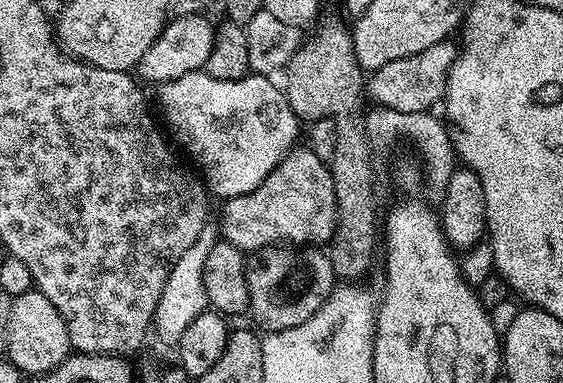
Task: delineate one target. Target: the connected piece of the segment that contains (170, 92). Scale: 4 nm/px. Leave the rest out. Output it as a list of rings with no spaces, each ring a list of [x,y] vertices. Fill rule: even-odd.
[[[203,70],[201,72],[193,72],[192,74],[184,74],[184,78],[176,78],[172,82],[161,85],[157,89],[158,100],[162,103],[162,116],[161,119],[166,119],[165,127],[171,128],[174,131],[176,139],[182,143],[181,151],[191,156],[192,159],[198,160],[197,171],[204,177],[204,183],[211,193],[214,192],[221,198],[229,198],[232,196],[243,196],[248,194],[252,190],[256,190],[256,186],[260,186],[260,182],[264,182],[264,178],[268,178],[268,174],[272,174],[272,170],[277,167],[279,163],[285,158],[288,153],[299,143],[298,140],[298,127],[300,127],[300,121],[297,116],[294,115],[292,106],[286,100],[286,93],[281,87],[278,88],[273,84],[271,77],[266,74],[248,74],[242,80],[217,80],[212,78],[209,74]]]

